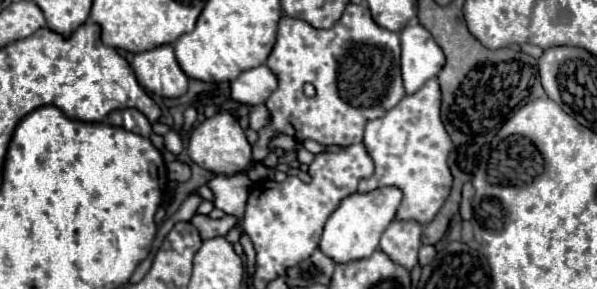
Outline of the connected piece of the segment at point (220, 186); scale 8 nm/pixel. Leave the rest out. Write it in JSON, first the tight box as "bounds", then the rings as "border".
{"bounds":[208,173,252,225],"border":[[[234,173],[234,175],[216,175],[208,183],[216,195],[214,205],[222,209],[226,215],[236,217],[236,225],[242,223],[244,205],[252,187],[252,181],[246,173]]]}

